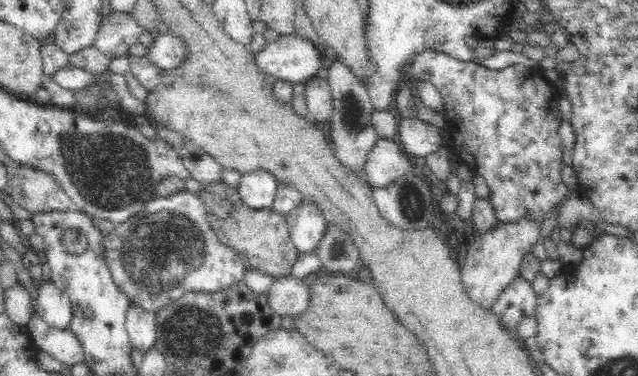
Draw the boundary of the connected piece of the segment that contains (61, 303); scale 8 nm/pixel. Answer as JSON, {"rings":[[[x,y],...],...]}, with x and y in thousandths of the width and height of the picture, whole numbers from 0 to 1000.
{"rings":[[[82,745],[66,750],[56,774],[58,824],[69,854],[85,875],[110,878],[113,809],[105,779],[88,763]]]}

